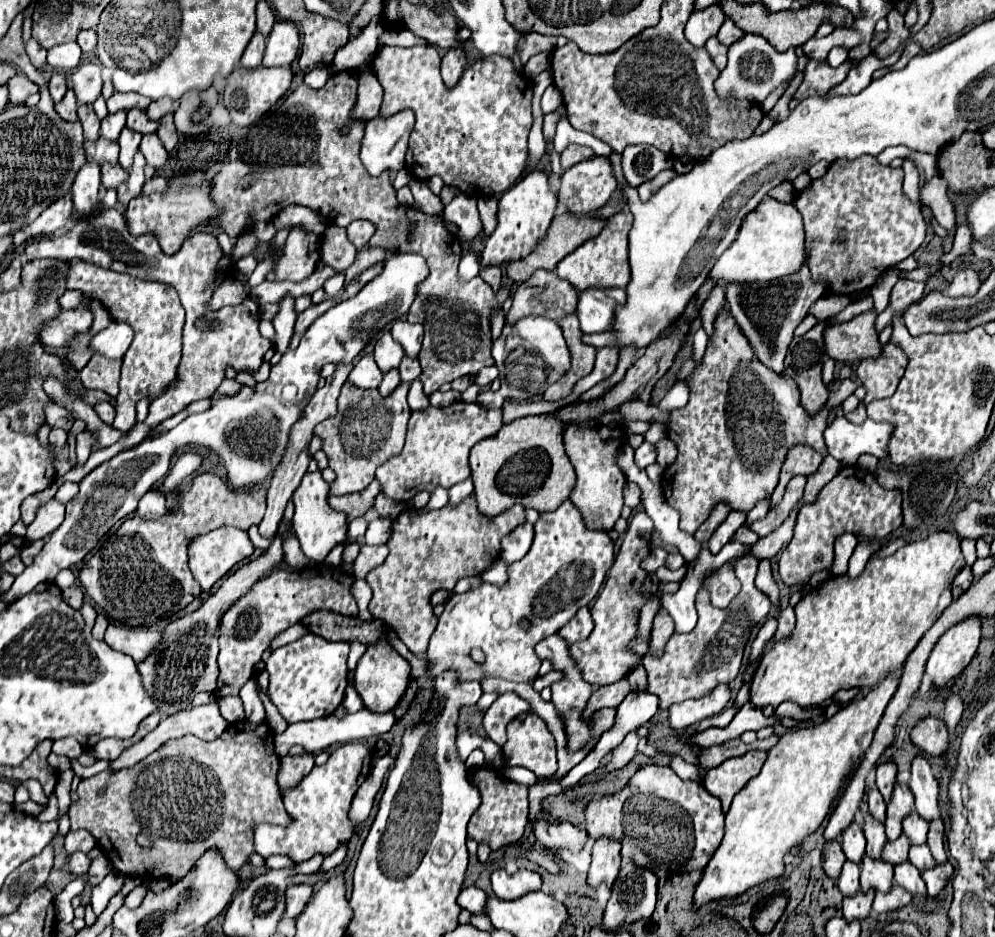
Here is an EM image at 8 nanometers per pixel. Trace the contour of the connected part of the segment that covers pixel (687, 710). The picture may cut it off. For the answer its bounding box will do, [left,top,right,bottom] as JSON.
[669,686,731,730]

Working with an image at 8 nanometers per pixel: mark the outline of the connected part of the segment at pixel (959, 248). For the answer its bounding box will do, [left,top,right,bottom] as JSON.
[941,224,973,265]

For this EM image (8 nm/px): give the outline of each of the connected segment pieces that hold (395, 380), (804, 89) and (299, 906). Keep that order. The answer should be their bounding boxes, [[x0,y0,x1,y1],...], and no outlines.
[[379,370,399,396],[793,62,851,100],[283,884,313,918]]

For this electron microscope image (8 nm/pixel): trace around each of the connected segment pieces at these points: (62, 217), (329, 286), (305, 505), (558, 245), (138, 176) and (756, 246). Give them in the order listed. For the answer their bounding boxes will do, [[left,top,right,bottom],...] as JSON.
[[13,194,73,246],[323,273,345,298],[292,472,347,562],[507,214,607,282],[117,152,145,206],[711,198,807,282]]

